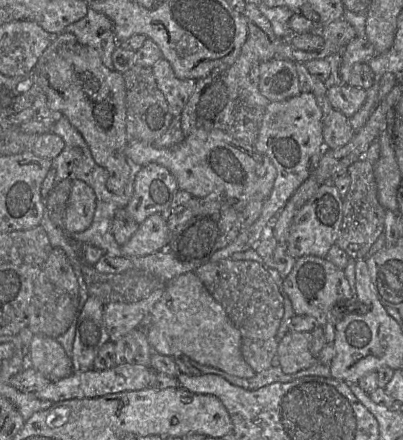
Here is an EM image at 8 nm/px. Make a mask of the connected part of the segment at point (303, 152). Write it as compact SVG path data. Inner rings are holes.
M301 92L292 98L270 102L265 109L254 148L266 155L276 169L276 178L270 195L263 201L258 219L249 227L241 229L233 242L216 251L209 262L230 258L234 253L254 248L269 233L271 225L292 194L311 175L320 159L323 142L324 114L312 93Z

